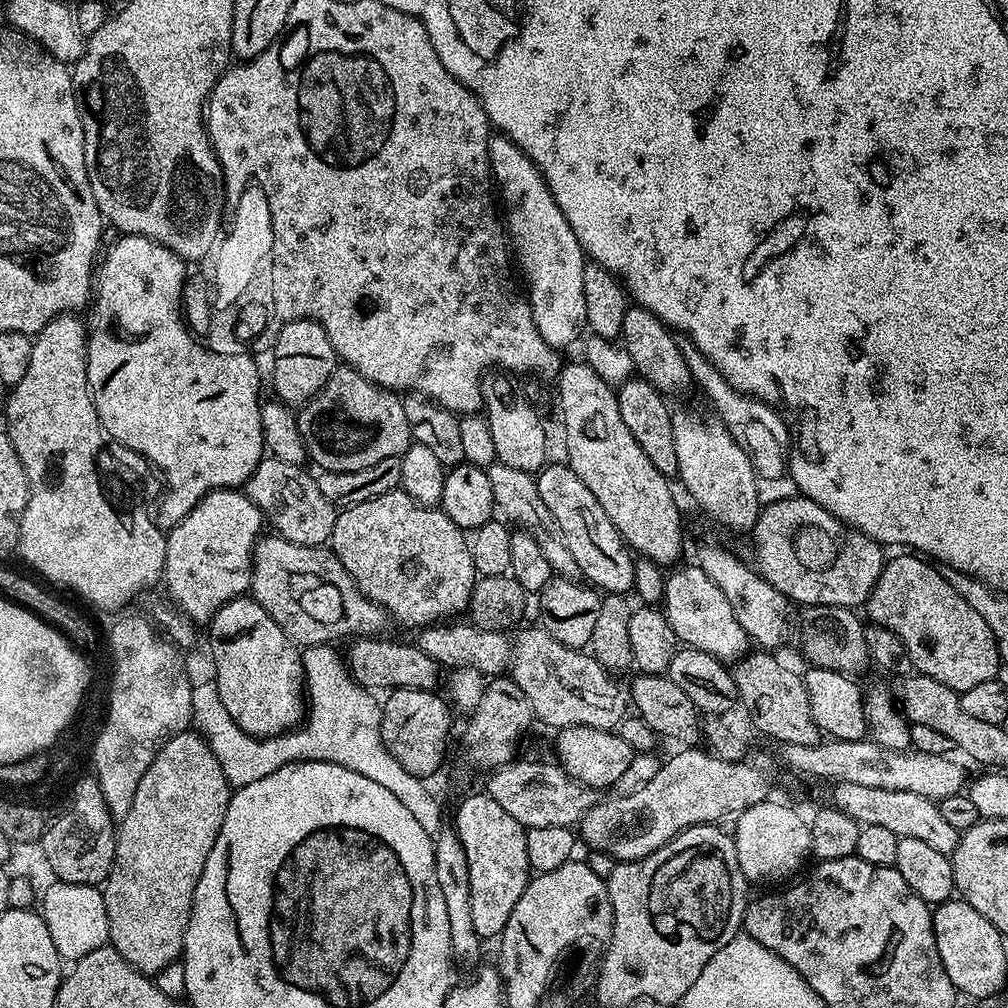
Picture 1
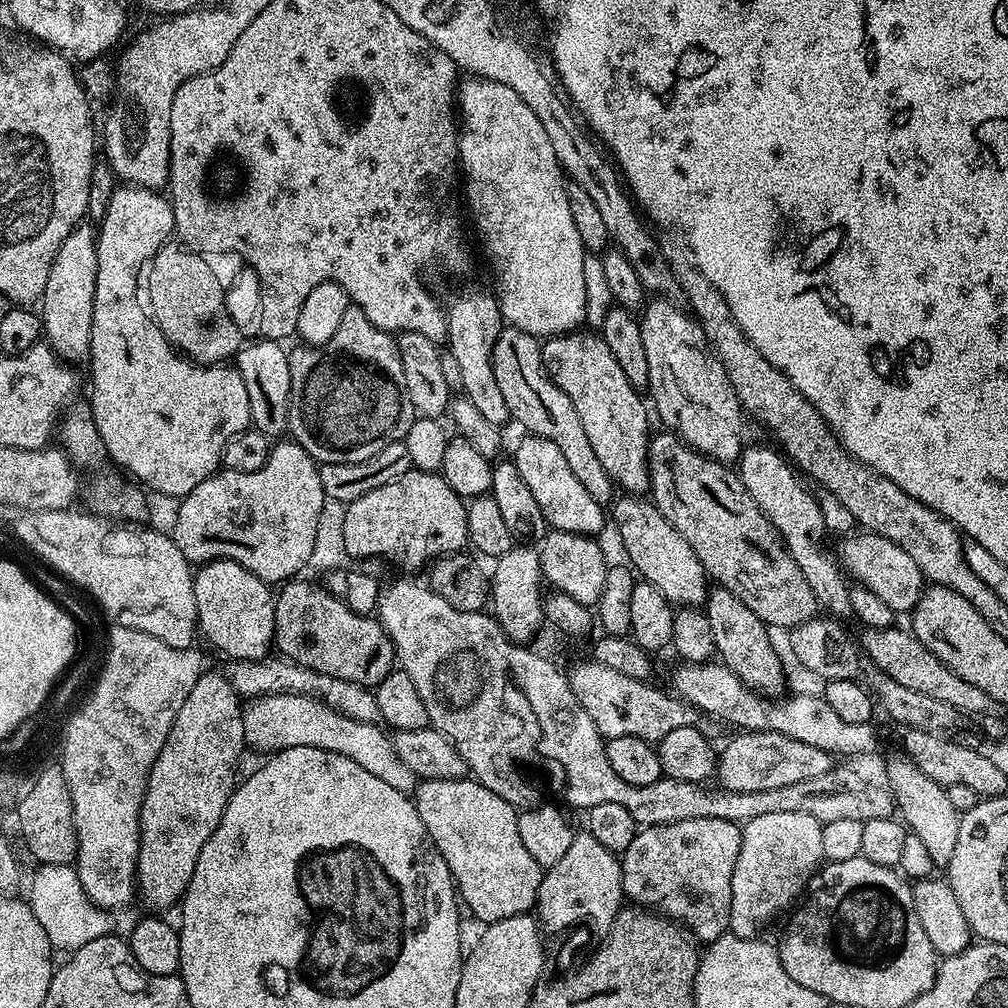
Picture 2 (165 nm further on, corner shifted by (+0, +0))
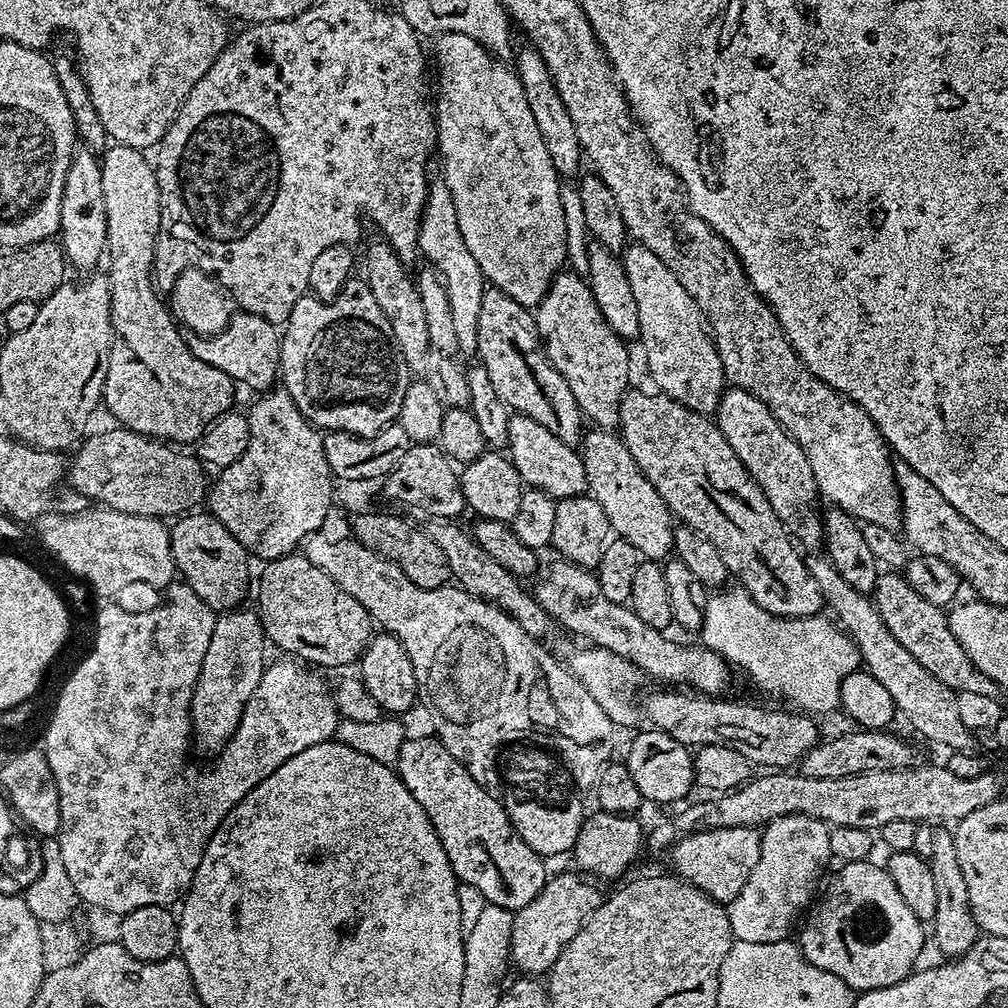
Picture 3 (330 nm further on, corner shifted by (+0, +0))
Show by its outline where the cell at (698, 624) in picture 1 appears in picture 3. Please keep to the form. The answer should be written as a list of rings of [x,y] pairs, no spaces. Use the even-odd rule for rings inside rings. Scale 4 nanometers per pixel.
[[[612,430],[585,431],[582,437],[582,455],[588,492],[600,503],[602,510],[606,510],[612,532],[637,548],[643,559],[667,561],[674,552],[674,517],[658,490],[640,472],[621,437]]]

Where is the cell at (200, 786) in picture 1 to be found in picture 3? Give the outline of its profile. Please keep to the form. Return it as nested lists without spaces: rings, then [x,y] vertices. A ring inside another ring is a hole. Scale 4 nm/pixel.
[[[236,610],[231,614],[220,614],[216,618],[216,629],[210,638],[210,646],[202,658],[200,673],[196,679],[196,685],[192,691],[192,706],[190,709],[190,728],[194,733],[194,744],[204,752],[219,753],[228,740],[235,734],[242,718],[243,708],[247,700],[254,694],[264,676],[266,661],[264,661],[264,648],[266,649],[266,637],[264,627],[259,615],[255,611],[244,612]]]

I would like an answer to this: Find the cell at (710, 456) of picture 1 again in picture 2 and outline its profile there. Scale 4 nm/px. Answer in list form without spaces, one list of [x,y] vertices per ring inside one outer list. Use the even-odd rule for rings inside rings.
[[[649,299],[638,320],[649,370],[646,392],[652,395],[651,407],[654,409],[655,415],[656,412],[660,415],[661,422],[665,424],[663,427],[669,433],[675,433],[693,451],[707,456],[711,460],[716,460],[720,464],[731,465],[740,458],[742,451],[740,431],[744,428],[746,413],[738,402],[738,394],[734,394],[734,386],[730,386],[730,378],[726,378],[726,370],[706,347],[704,331],[683,307],[680,309],[675,308],[676,306],[671,300]]]

